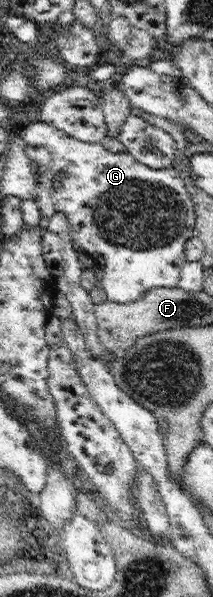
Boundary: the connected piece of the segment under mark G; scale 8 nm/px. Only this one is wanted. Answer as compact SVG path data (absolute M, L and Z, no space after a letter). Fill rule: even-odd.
M133 107L131 109L131 114L137 114L141 116L141 118L145 118L145 121L153 124L154 126L167 131L167 133L171 134L173 140L176 142L178 151L173 163L172 167L168 169L155 170L149 168L147 165L141 164L139 161L136 161L128 152L123 153L112 153L111 151L107 151L105 147L101 143L86 143L76 139L75 137L67 136L63 131L56 129L55 126L44 122L41 119L37 119L36 122L31 121L30 124L24 127L19 127L18 131L21 133L23 139L25 139L25 152L27 156L33 162L33 165L36 165L35 175L37 182L37 190L38 190L38 200L37 204L39 205L41 215L43 217L49 217L54 211L62 211L67 215L67 219L69 220L71 231L70 234L74 241L76 241L83 249L83 251L88 255L91 259L95 261L95 264L103 269L103 280L100 286L107 293L108 299L114 301L119 304L127 304L131 303L131 301L137 301L145 291L149 291L149 289L153 289L153 287L175 287L178 285L180 281L180 272L182 271L182 267L186 262L185 255L185 246L187 240L195 235L195 222L196 215L194 212L194 204L189 196L189 193L184 186L183 178L181 177L181 169L179 169L179 163L185 159L190 153L185 153L187 149L191 149L192 147L189 144L189 141L185 139L184 133L182 133L181 128L175 124L175 122L167 119L166 117L159 117L151 115L146 111L142 111L137 107ZM57 175L60 175L63 178L61 181L61 185L54 185L52 183L53 178Z

